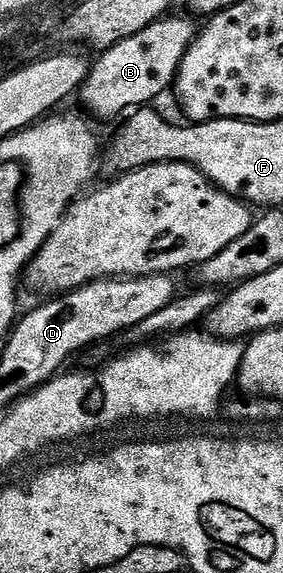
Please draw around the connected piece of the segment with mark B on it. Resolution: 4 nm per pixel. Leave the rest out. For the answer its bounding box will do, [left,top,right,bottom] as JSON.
[79,17,198,118]

